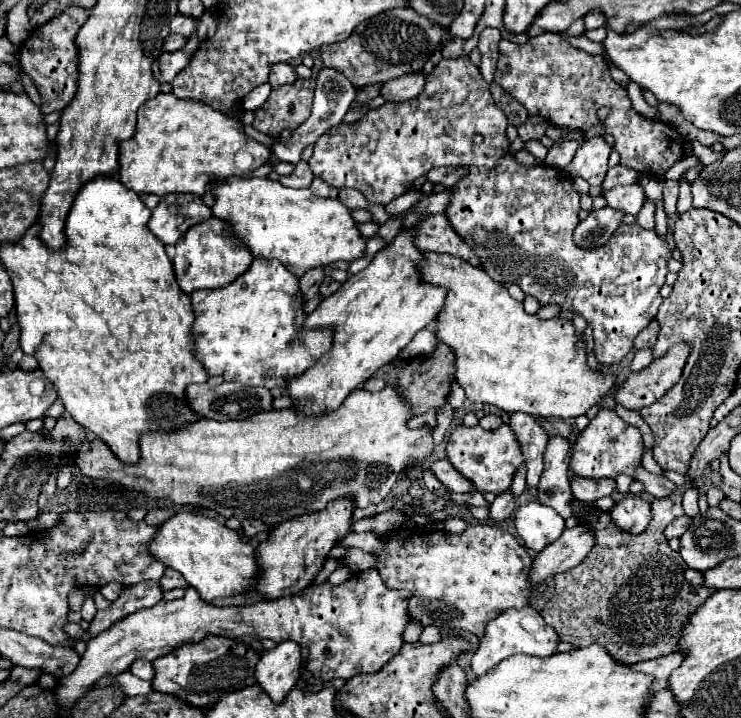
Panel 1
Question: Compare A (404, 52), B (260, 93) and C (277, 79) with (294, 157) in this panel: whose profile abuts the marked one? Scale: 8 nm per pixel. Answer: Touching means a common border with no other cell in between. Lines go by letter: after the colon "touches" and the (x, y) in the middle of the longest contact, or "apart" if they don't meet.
A: touches (343, 75)
B: apart
C: apart

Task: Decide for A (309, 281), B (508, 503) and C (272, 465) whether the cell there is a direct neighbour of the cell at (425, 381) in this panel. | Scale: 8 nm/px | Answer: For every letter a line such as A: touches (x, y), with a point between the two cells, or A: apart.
A: apart
B: apart
C: touches (399, 391)

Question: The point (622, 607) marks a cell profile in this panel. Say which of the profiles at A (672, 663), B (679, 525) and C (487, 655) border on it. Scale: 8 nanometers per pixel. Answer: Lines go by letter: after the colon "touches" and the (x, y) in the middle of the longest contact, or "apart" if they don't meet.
A: touches (656, 657)
B: touches (669, 523)
C: touches (549, 625)

